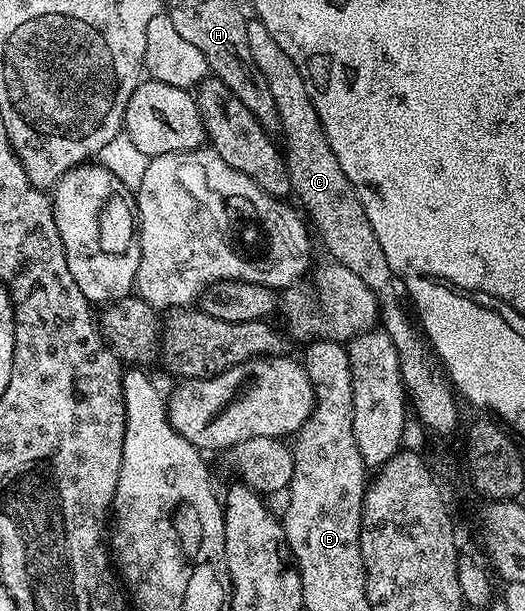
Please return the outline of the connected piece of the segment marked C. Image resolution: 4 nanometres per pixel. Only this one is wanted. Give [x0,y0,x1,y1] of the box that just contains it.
[246,17,408,311]

